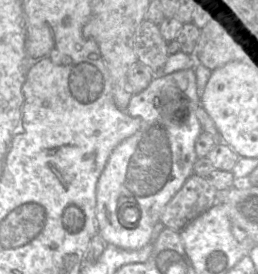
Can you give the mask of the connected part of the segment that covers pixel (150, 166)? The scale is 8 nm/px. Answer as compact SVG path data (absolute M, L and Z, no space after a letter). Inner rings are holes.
M193 68L166 75L155 75L146 89L132 95L125 111L132 117L140 118L141 125L135 134L124 139L113 149L96 185L97 233L106 244L133 251L142 248L150 241L155 225L160 222L164 207L194 174L193 166L197 160L195 143L202 132L197 117L197 109L200 105ZM124 199L132 201L125 202L123 207L120 202Z

